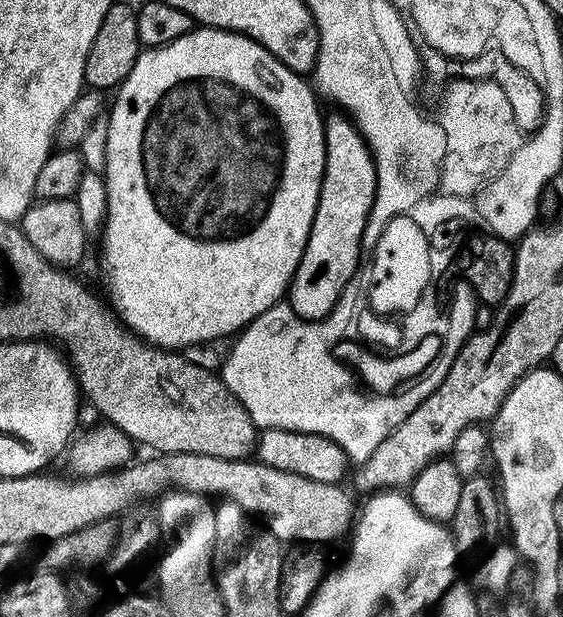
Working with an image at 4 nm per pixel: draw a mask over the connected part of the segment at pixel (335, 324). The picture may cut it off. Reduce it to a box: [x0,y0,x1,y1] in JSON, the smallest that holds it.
[220,279,478,465]

